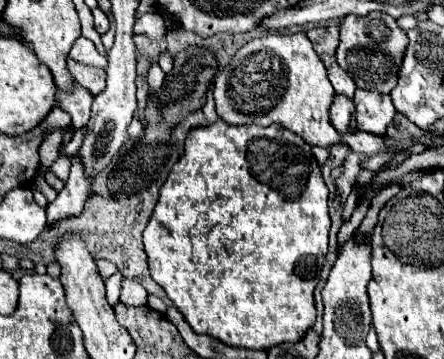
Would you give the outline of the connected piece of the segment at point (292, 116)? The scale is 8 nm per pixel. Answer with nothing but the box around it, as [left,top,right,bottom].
[214,34,384,154]

